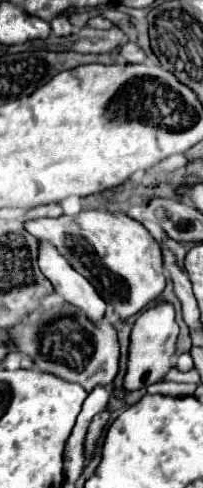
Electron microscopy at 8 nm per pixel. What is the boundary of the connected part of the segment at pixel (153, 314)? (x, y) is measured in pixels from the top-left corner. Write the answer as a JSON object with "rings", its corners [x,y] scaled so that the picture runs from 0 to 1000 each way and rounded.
{"rings":[[[778,621],[719,637],[690,637],[640,691],[640,736],[611,773],[611,793],[660,801],[788,781],[808,764],[857,748],[847,732],[867,691],[877,691],[877,666],[857,662],[857,629],[837,621]]]}

